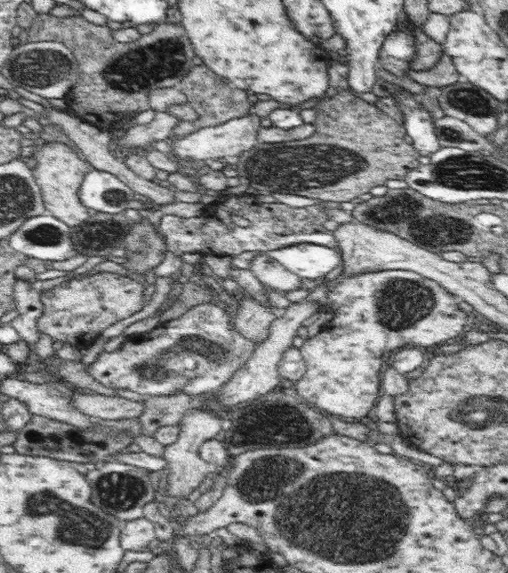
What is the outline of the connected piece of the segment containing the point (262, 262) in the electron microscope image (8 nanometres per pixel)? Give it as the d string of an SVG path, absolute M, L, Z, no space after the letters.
M265 254L254 257L249 270L267 289L279 290L286 294L301 289L303 283L295 273L288 271L275 259Z

